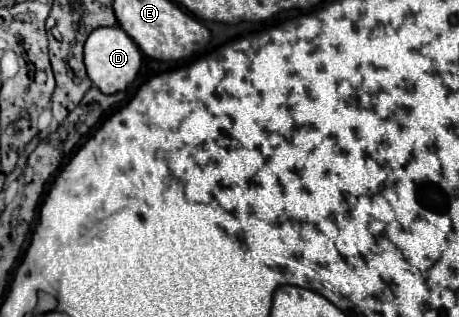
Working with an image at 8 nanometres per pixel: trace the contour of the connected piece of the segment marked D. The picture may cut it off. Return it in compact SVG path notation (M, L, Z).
M99 27L95 29L85 43L85 67L89 79L103 91L103 93L119 93L125 91L137 77L141 69L143 55L135 41L119 27Z

